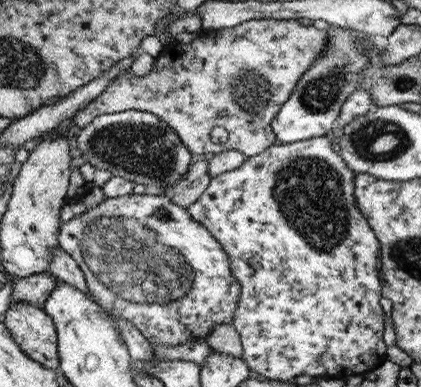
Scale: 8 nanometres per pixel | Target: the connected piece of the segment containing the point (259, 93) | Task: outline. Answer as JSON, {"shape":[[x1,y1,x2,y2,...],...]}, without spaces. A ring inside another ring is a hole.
{"shape":[[251,19,240,25,224,29,201,29,190,43,174,41,163,47,154,61,154,67,146,75,138,77,128,71,112,81,110,87,95,97,74,115,74,123,83,128,98,116,118,113,127,109,138,109,155,113,177,131,190,153,203,157,205,153,220,153,236,150,248,158,257,156,272,144,277,136,272,127,273,120,284,107,301,77,322,57,328,47,328,30,302,25,298,20],[214,127,224,127,228,133,226,143,214,143,210,133]]}

